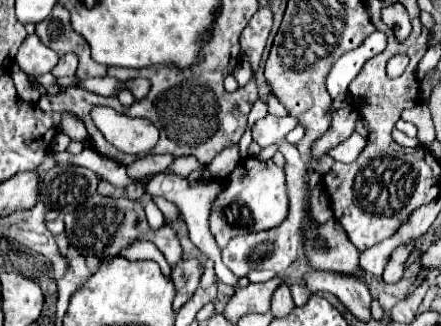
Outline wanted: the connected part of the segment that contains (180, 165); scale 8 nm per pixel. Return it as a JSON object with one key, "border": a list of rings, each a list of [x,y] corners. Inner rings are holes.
{"border":[[[191,155],[189,157],[177,157],[175,163],[169,167],[169,171],[179,175],[179,177],[187,177],[191,171],[199,171],[199,169],[203,169],[201,163]]]}

